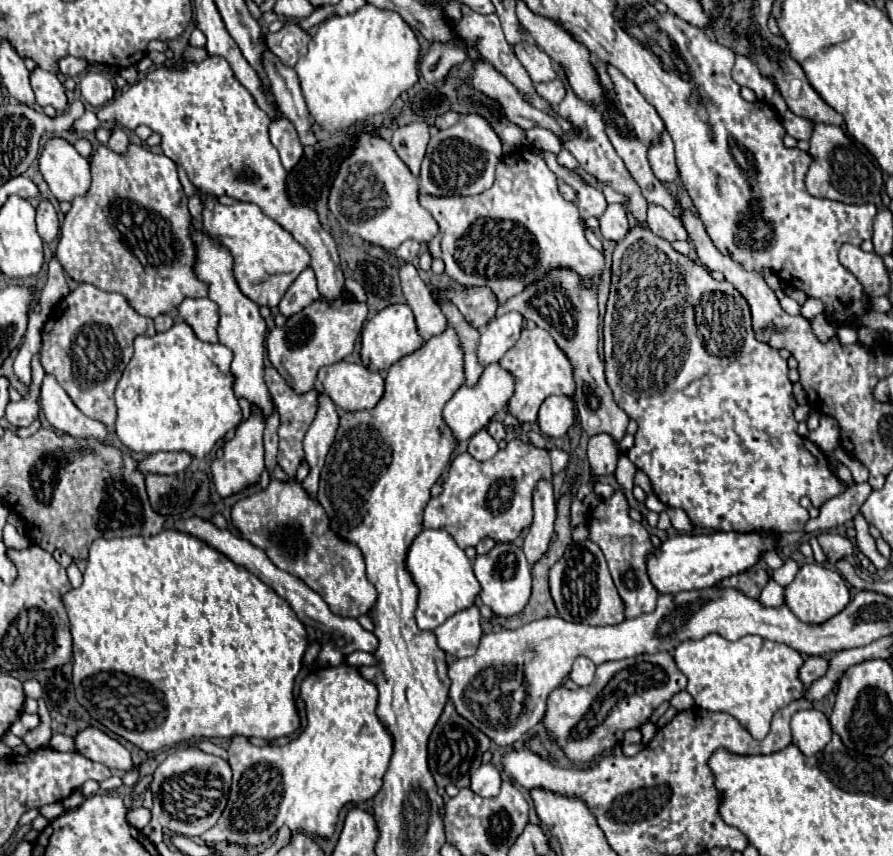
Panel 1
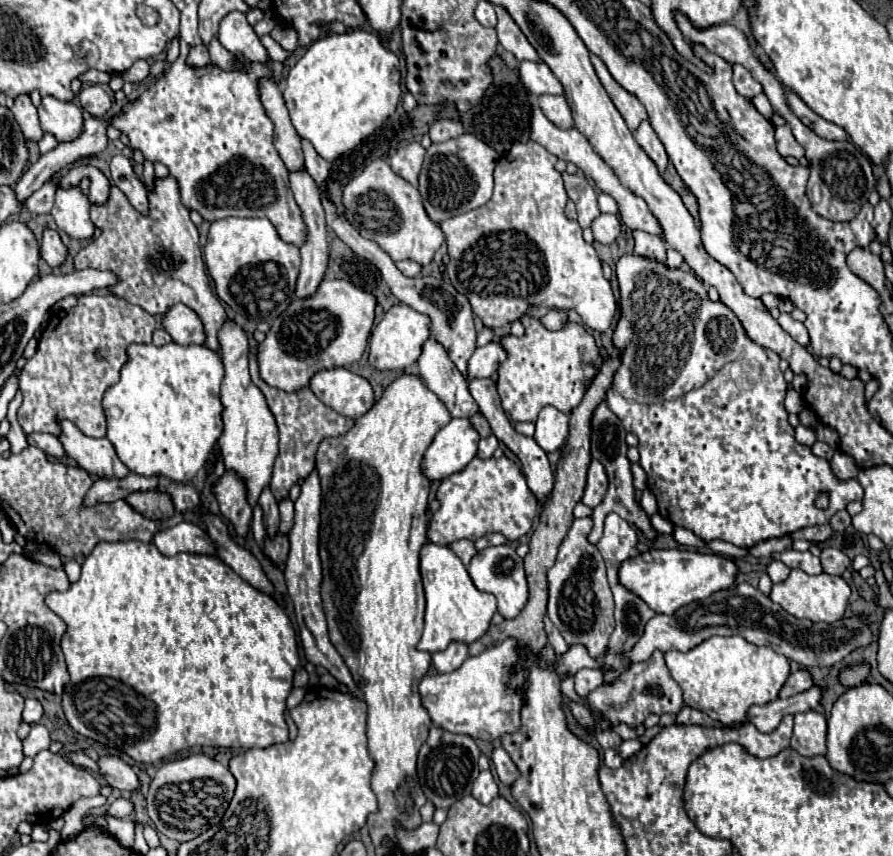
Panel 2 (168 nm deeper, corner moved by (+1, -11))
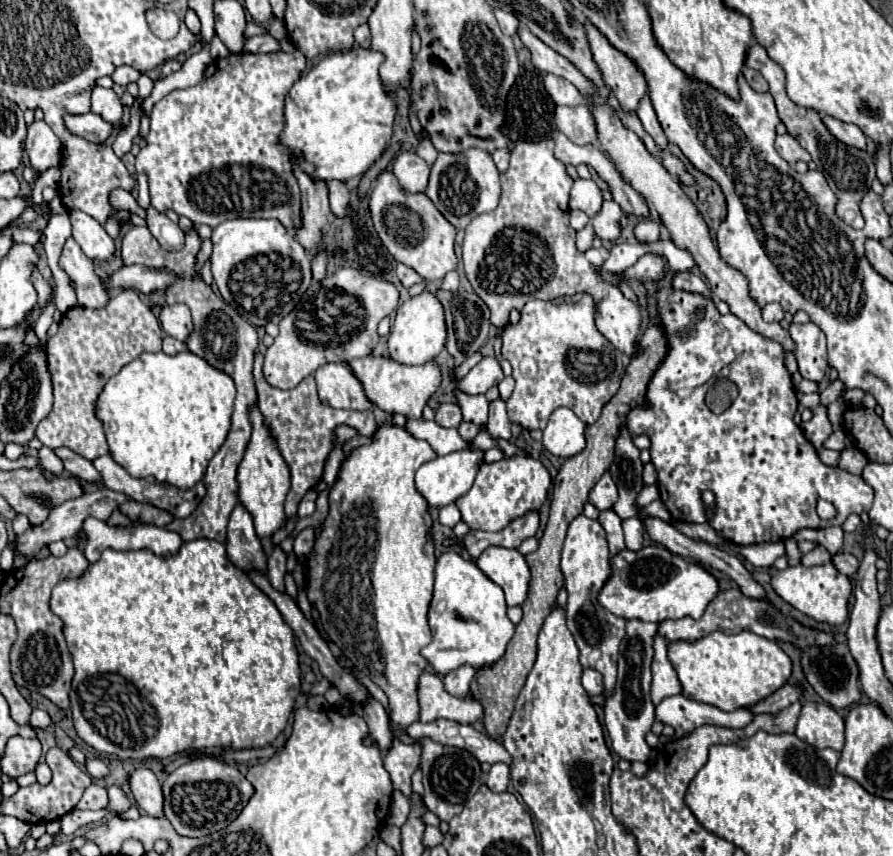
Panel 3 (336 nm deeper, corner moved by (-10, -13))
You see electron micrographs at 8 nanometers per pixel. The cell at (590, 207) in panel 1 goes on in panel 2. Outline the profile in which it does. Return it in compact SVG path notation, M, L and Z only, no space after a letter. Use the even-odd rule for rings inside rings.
M563 173L563 181L565 181L565 191L567 191L569 199L577 205L579 225L583 229L591 227L593 219L601 215L601 211L597 207L597 193L593 191L593 187L587 183L585 177Z

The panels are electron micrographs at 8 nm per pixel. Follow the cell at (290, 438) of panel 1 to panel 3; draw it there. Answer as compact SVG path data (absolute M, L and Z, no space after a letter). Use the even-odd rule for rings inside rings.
M256 353L254 381L258 385L258 407L260 407L260 413L262 413L264 421L270 423L270 433L278 443L280 455L284 457L284 461L290 467L292 487L290 487L290 491L286 495L284 507L286 507L288 517L296 517L296 509L298 509L300 499L310 489L314 489L316 483L322 479L324 463L326 463L330 451L334 449L334 441L336 441L334 429L338 425L348 425L348 427L356 429L360 435L370 437L376 431L376 421L374 421L372 411L344 411L344 409L330 409L328 405L322 405L318 401L316 383L314 383L312 375L304 377L290 391L282 391L282 389L276 389L276 387L268 385L264 375L262 375L262 361L264 361L264 355Z

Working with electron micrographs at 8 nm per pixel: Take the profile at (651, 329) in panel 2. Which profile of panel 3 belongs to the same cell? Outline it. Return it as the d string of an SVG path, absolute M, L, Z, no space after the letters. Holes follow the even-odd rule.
M658 289L658 313L660 313L660 319L662 319L662 327L664 327L664 333L666 333L666 339L670 341L670 353L666 355L664 363L658 367L658 371L654 373L650 385L654 385L654 381L658 381L656 387L648 387L648 393L646 393L646 399L648 399L648 407L644 409L632 409L630 415L628 415L628 431L630 433L646 433L650 437L650 455L651 462L655 465L658 472L658 489L660 489L660 499L664 501L666 509L670 511L670 515L676 519L676 521L686 521L686 523L706 523L708 517L706 517L706 505L702 501L702 493L704 491L712 491L714 493L714 517L708 521L722 537L738 543L738 545L752 545L752 543L764 543L764 541L784 541L784 539L790 539L798 529L804 529L804 527L810 527L810 529L824 529L824 527L830 527L830 525L842 525L844 519L852 513L860 515L862 511L870 511L870 505L872 505L872 499L874 499L874 491L870 489L870 485L866 485L866 481L862 481L862 477L858 475L852 475L848 471L842 471L840 467L828 467L820 461L820 457L816 455L816 449L814 445L804 437L802 429L794 423L794 413L796 413L796 407L798 407L798 401L796 401L796 393L794 393L794 387L792 387L792 381L790 381L790 373L786 371L786 365L784 365L784 349L780 343L752 331L744 321L740 321L736 315L728 313L728 315L720 315L714 301L706 301L706 297L698 297L698 293L682 293L682 291L674 291L674 289ZM742 353L748 353L748 359L750 361L734 361L734 357L740 357ZM718 377L726 377L730 381L734 381L738 385L738 397L736 401L730 405L730 409L726 409L722 415L714 415L706 403L704 403L704 395L706 395L708 388L710 388L714 380ZM818 499L826 499L830 501L834 507L836 507L836 517L834 519L828 519L828 521L822 521L816 513L816 503Z

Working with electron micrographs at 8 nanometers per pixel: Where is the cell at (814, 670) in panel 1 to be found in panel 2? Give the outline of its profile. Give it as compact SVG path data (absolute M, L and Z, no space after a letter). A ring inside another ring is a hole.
M801 669L801 671L795 671L795 673L789 675L789 679L787 679L787 683L783 685L783 691L779 693L779 697L781 697L781 699L787 699L787 697L797 695L797 693L803 693L803 691L807 691L807 689L811 689L811 687L813 687L813 677L811 677L811 673Z

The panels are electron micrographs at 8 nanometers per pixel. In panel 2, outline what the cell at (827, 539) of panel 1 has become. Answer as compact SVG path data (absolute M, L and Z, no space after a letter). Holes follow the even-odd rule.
M823 547L821 549L821 563L823 563L823 571L829 575L841 575L849 565L851 559L835 547Z

